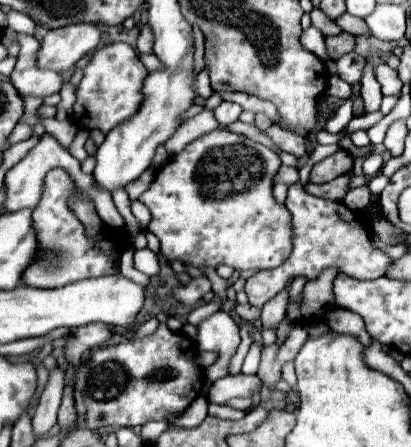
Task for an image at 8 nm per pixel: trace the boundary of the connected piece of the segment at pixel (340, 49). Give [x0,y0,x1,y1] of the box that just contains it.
[325,32,355,60]

